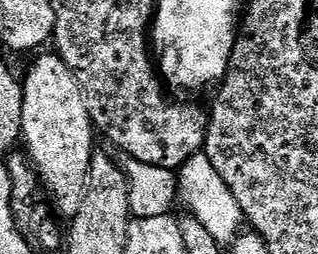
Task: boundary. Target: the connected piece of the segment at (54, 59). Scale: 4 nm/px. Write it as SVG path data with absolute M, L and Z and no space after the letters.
M57 52L41 53L34 67L24 74L22 95L24 116L21 141L30 152L29 161L41 179L44 190L50 193L54 206L66 217L73 220L84 205L84 196L90 179L92 160L96 153L94 138L96 127L90 118L86 103L86 92L77 74Z

